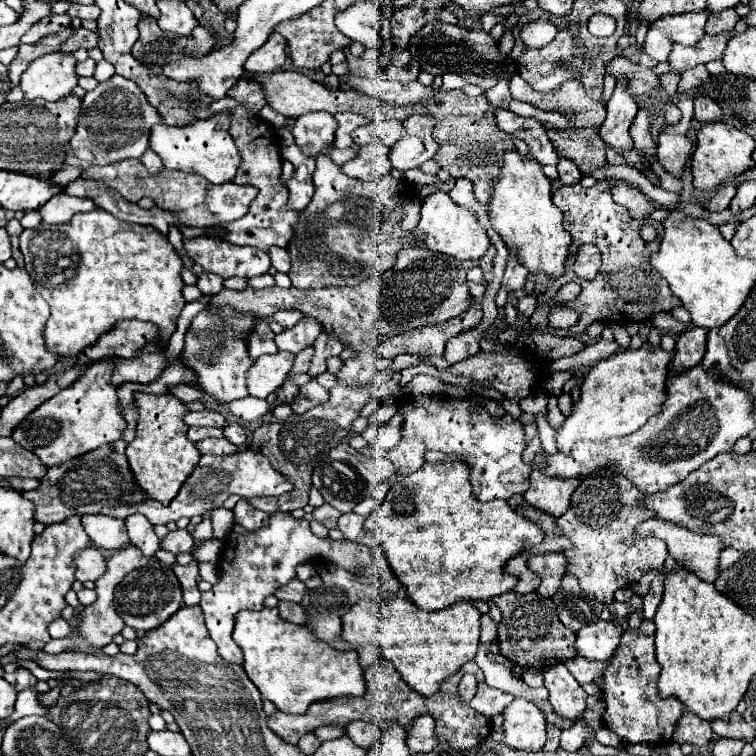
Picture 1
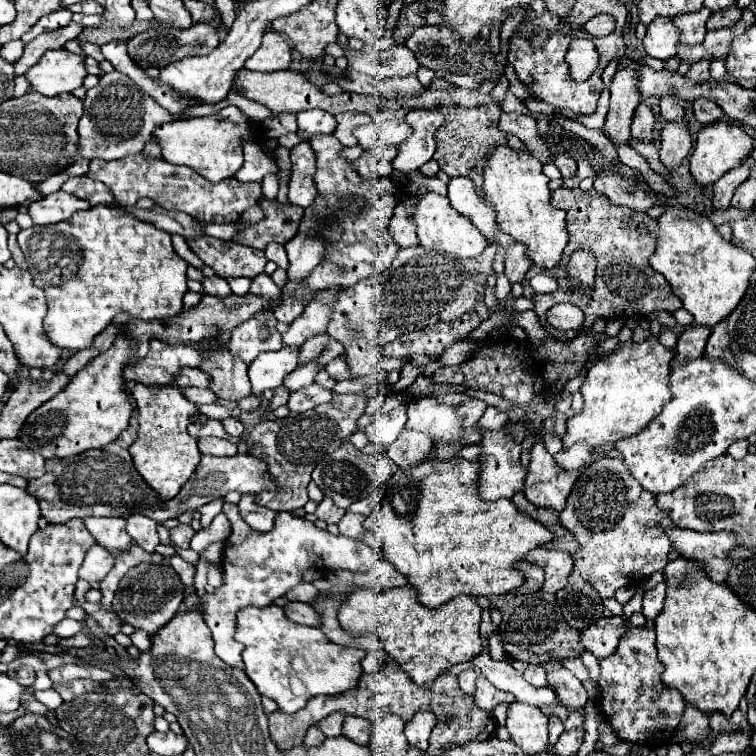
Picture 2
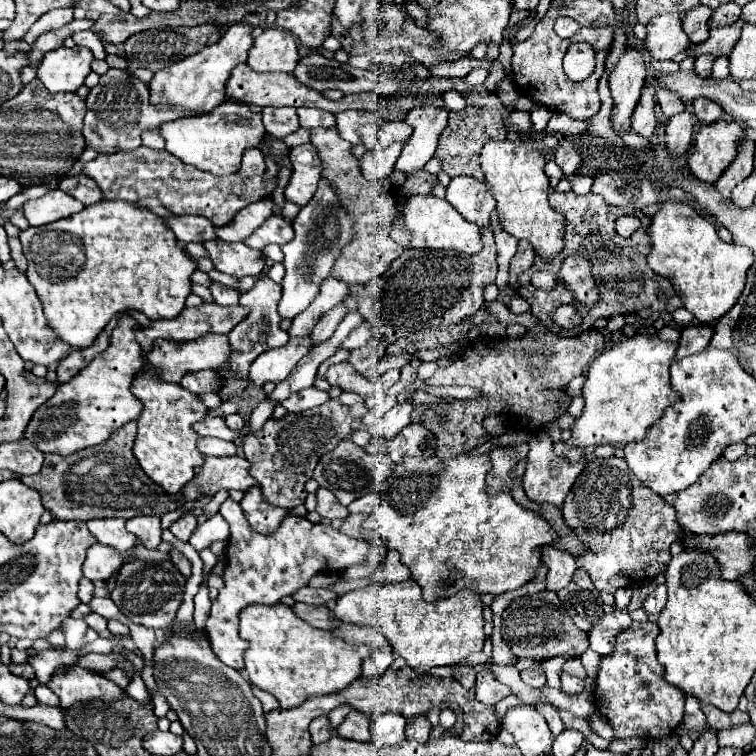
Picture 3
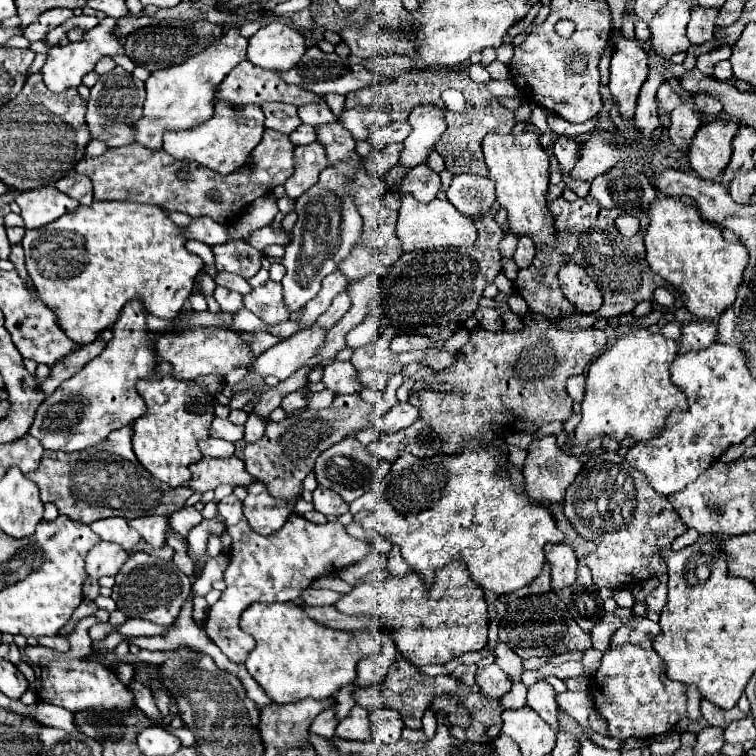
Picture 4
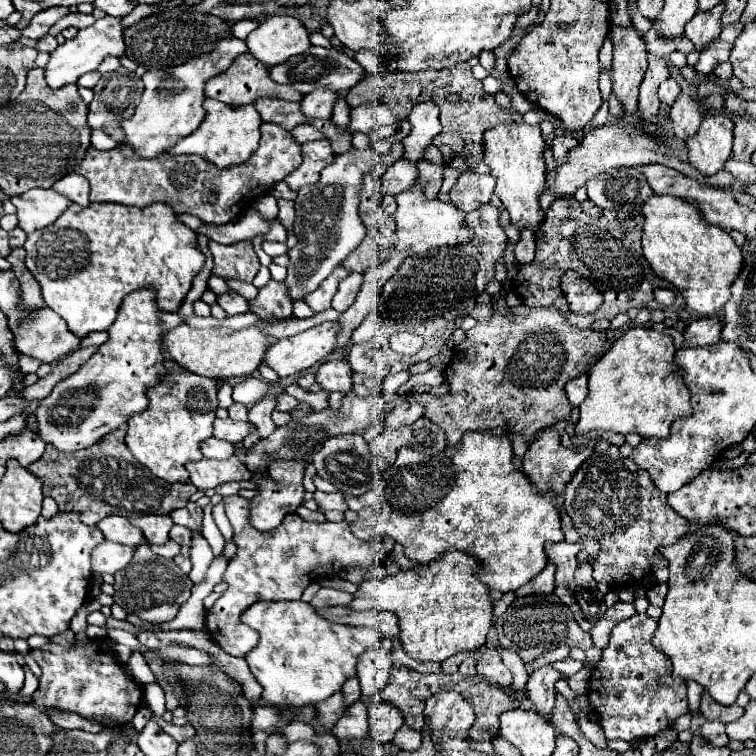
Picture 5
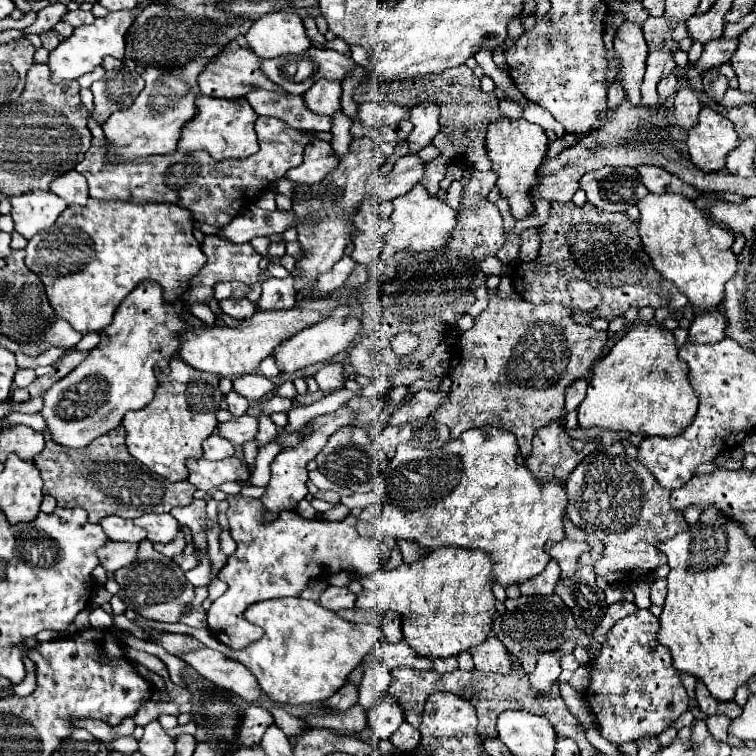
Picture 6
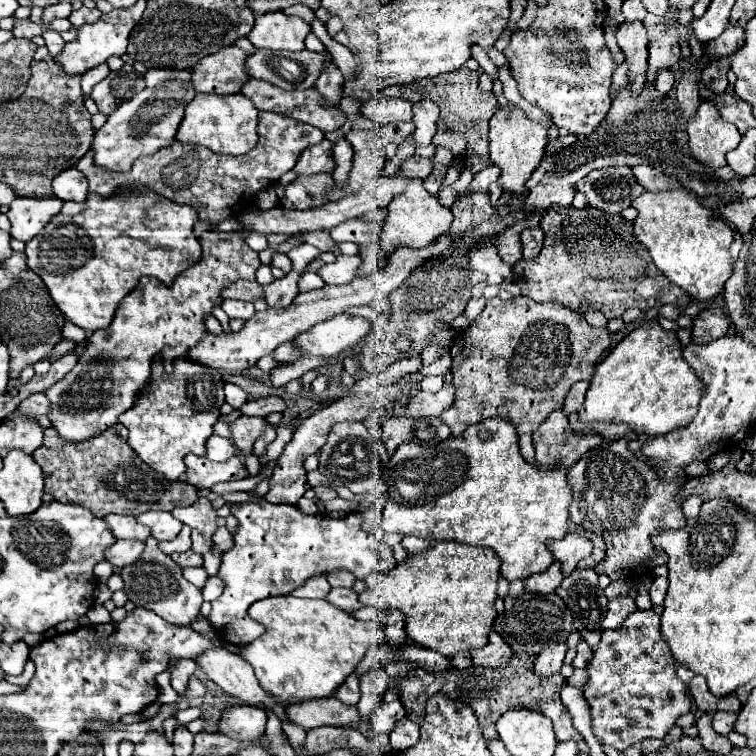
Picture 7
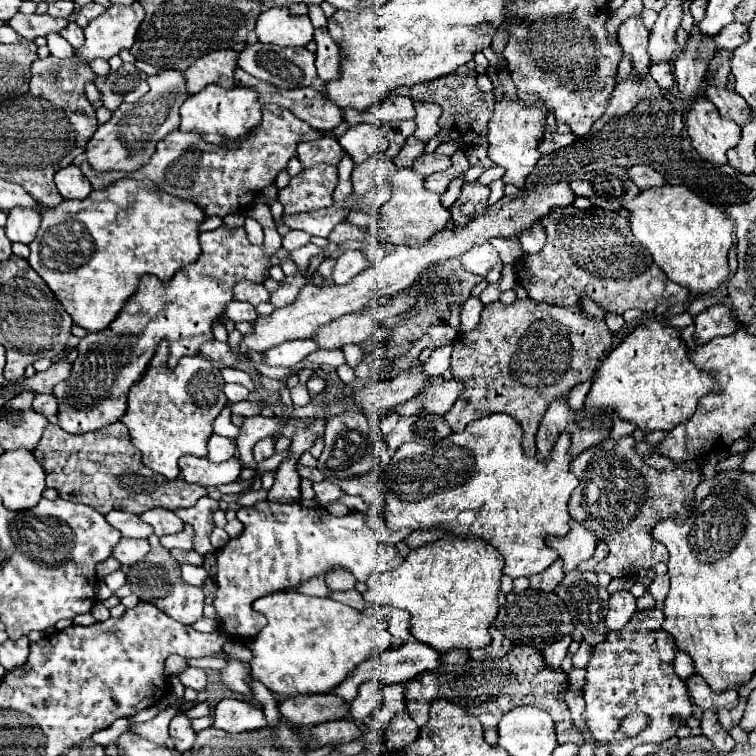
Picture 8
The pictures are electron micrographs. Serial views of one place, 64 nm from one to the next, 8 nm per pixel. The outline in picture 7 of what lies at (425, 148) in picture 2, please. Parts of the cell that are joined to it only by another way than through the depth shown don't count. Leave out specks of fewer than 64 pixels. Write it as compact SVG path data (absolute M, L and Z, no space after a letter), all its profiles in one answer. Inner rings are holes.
M420 100L412 106L412 110L414 110L412 122L416 126L412 134L414 142L416 146L428 146L436 134L436 120L438 120L440 108L430 100Z

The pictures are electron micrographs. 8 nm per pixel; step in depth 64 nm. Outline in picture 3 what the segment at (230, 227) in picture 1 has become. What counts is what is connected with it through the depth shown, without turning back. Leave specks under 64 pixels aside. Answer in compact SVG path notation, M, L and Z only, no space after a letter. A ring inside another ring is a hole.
M250 148L244 152L244 160L242 160L242 166L238 170L240 176L258 176L266 170L266 164L264 164L264 158L262 158L262 152L258 148ZM270 216L260 228L256 228L246 240L244 244L256 250L262 250L268 244L288 244L294 238L294 230L292 230L292 222L286 222L282 216Z

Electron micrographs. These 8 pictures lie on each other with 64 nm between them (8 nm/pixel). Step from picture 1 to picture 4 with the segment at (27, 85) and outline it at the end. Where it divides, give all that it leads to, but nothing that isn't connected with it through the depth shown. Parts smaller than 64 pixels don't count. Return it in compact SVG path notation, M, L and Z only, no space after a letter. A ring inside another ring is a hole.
M98 24L90 30L84 32L84 38L80 42L70 42L68 46L54 46L48 52L48 60L42 68L42 78L44 84L48 86L48 90L52 92L64 92L66 88L76 88L84 74L92 72L96 62L102 56L114 56L114 54L122 54L122 42L118 40L118 36L114 36L114 30L110 24Z

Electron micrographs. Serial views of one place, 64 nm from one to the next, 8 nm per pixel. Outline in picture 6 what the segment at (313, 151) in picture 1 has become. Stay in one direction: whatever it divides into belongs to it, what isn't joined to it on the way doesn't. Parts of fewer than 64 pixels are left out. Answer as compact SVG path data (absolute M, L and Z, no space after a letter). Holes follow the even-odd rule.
M318 80L304 94L304 98L306 98L306 106L312 112L332 116L334 112L340 110L340 94L342 90L338 80Z

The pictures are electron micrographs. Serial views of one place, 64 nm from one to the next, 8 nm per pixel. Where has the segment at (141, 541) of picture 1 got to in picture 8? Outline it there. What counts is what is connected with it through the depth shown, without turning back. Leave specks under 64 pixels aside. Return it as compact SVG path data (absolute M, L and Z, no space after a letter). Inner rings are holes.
M154 508L150 512L144 512L140 518L144 522L148 522L158 536L176 534L176 532L180 532L184 528L184 522L178 520L178 516L174 512L166 512L162 508Z

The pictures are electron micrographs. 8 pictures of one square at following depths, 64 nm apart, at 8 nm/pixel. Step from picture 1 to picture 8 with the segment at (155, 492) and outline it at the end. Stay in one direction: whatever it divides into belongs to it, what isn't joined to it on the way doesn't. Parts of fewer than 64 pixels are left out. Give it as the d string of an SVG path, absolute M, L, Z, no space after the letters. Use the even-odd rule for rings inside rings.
M162 340L146 372L130 388L128 410L120 422L128 426L134 446L142 452L142 462L150 470L172 480L180 474L180 456L206 456L206 444L212 436L212 422L228 400L224 394L226 382L220 368L210 364L210 360L188 358L180 360L176 368L168 368L168 356L168 342Z

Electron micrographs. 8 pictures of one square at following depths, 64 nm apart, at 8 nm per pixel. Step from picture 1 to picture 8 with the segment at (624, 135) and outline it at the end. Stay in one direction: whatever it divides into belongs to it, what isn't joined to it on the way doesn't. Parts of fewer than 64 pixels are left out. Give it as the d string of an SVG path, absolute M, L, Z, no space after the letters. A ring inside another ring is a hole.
M638 16L628 18L618 28L618 42L626 54L632 56L634 70L638 76L644 76L650 68L650 54L648 54L648 30Z

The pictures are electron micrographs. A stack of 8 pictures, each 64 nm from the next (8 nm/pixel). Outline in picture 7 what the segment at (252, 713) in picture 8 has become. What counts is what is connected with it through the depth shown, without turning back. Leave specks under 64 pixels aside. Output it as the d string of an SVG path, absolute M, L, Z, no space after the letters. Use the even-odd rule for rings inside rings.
M232 704L222 710L218 726L226 736L234 740L254 740L264 734L266 712L258 706Z

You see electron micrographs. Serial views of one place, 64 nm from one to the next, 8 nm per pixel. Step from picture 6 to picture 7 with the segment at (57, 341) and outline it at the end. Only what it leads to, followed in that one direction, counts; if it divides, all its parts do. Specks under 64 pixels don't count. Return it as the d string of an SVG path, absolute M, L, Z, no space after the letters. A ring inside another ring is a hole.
M68 322L64 326L64 330L62 330L62 336L68 338L68 340L74 340L74 342L82 342L86 338L86 332L82 332L82 328L78 328L78 326L74 326L74 324Z

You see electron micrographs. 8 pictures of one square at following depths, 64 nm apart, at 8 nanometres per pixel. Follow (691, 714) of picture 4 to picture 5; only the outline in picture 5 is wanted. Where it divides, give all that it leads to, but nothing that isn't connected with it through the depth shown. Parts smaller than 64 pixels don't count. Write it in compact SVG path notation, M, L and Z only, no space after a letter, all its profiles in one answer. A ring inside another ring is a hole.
M694 680L686 682L686 686L688 686L688 702L690 702L690 712L696 712L696 710L698 710L698 704L700 704L702 686L700 686L700 684L694 684Z

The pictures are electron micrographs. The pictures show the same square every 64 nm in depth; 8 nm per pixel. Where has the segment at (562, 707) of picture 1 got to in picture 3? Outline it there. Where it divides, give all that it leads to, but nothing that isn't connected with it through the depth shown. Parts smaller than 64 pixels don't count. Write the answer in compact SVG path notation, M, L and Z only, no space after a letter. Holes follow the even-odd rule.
M560 674L560 680L562 680L562 690L568 694L578 694L584 690L584 682L580 678L574 678L570 674Z

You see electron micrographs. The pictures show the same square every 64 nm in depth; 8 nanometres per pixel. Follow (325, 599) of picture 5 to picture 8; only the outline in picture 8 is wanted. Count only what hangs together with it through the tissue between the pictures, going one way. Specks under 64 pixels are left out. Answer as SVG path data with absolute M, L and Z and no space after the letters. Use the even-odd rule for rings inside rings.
M348 590L348 592L332 592L330 598L342 602L342 604L346 604L346 606L352 606L352 608L356 608L356 610L366 610L366 608L372 606L370 602L362 600L362 594L356 592L356 590Z

